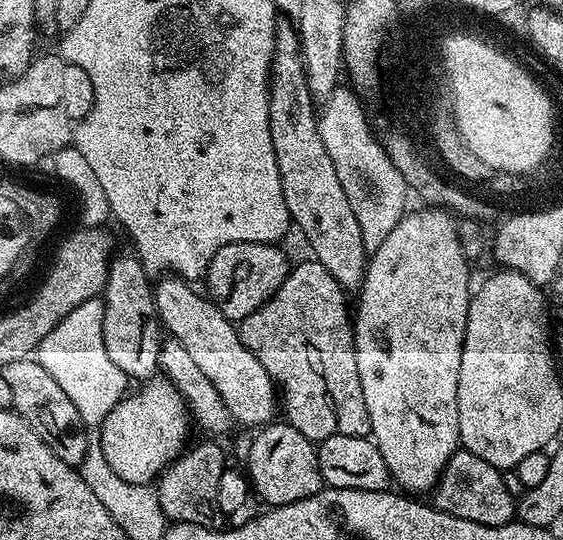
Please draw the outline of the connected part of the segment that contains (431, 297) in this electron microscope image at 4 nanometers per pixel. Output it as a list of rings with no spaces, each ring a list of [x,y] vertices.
[[[420,207],[417,213],[408,211],[397,226],[386,236],[382,245],[371,252],[368,268],[364,270],[364,283],[358,290],[360,310],[354,313],[354,336],[356,338],[356,358],[358,359],[358,379],[362,379],[362,399],[366,399],[366,411],[370,415],[370,437],[375,441],[378,451],[382,451],[382,459],[386,459],[388,476],[396,481],[401,490],[412,495],[424,495],[435,490],[446,463],[461,448],[458,431],[458,371],[462,371],[462,347],[466,335],[466,319],[468,303],[472,299],[474,285],[468,282],[468,266],[470,260],[464,253],[460,242],[460,226],[457,218],[449,210],[433,207]]]

